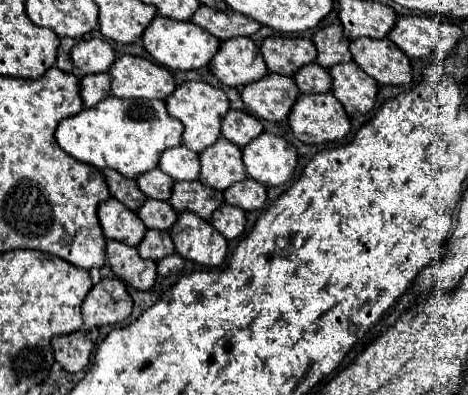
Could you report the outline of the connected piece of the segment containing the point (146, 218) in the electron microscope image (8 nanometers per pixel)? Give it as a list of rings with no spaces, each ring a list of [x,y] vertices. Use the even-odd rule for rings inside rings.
[[[145,200],[143,206],[137,210],[137,216],[147,228],[155,230],[169,230],[177,220],[177,214],[171,208],[171,204],[161,200]]]

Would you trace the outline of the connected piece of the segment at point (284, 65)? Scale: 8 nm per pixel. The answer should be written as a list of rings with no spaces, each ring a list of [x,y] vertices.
[[[269,36],[261,42],[261,54],[269,72],[293,76],[301,66],[311,64],[315,60],[317,50],[313,42],[305,38]]]

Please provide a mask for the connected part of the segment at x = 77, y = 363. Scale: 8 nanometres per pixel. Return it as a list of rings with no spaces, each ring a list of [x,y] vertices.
[[[79,330],[67,336],[55,336],[53,350],[55,350],[55,360],[67,372],[79,372],[89,364],[93,342],[87,332]]]

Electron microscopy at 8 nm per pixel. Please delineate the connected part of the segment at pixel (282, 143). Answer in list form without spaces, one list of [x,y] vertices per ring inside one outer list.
[[[271,132],[253,138],[241,152],[247,176],[263,186],[285,184],[297,166],[295,148],[285,138]]]

